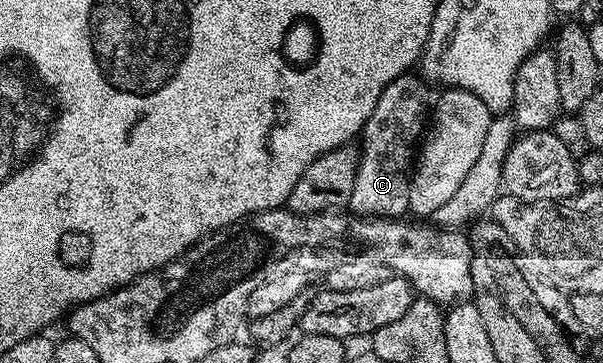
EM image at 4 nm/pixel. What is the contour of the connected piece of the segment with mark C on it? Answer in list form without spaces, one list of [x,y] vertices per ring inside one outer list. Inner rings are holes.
[[[412,72],[404,73],[383,87],[375,103],[375,111],[371,111],[367,123],[360,131],[361,158],[354,190],[347,204],[356,216],[401,219],[409,213],[411,166],[415,161],[419,138],[427,125],[427,110],[431,105],[431,97],[429,101],[429,93],[425,90],[426,82],[420,76],[413,76]]]

